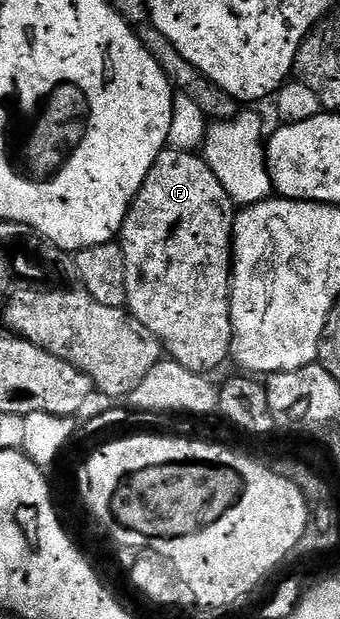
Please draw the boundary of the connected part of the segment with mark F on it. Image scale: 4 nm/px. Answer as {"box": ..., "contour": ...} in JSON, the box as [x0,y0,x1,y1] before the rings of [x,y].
{"box":[117,147,233,374],"contour":[[[173,147],[164,148],[162,154],[153,162],[141,190],[133,198],[127,211],[123,228],[117,237],[125,254],[125,286],[127,287],[126,307],[132,316],[145,326],[145,330],[153,330],[153,334],[163,343],[164,353],[175,360],[185,370],[200,374],[211,374],[214,368],[228,363],[231,354],[231,261],[233,259],[233,202],[213,170],[209,170],[206,160],[195,152],[182,152]]]}

